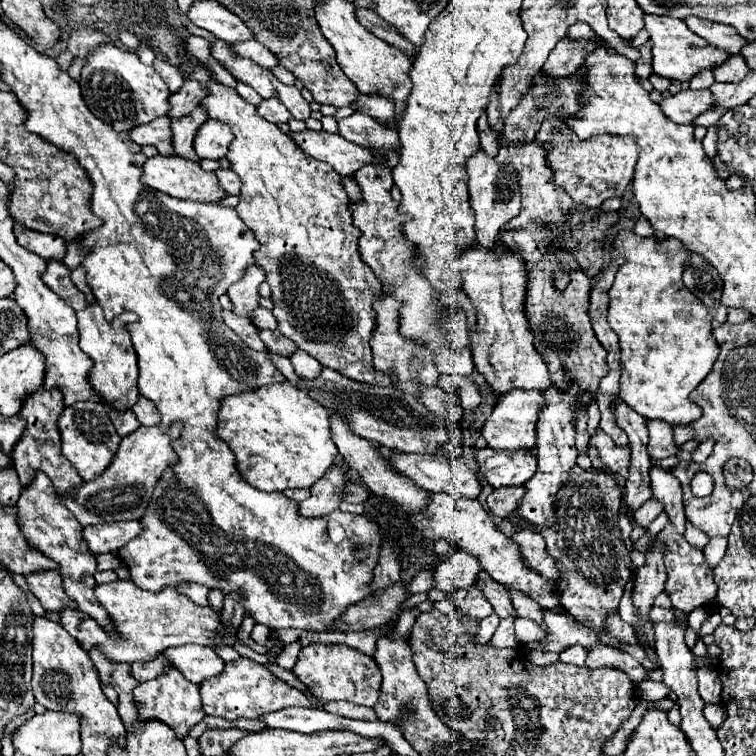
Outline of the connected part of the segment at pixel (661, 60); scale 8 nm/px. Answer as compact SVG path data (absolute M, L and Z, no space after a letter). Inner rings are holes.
M648 13L646 15L646 31L650 33L650 41L652 41L652 71L666 79L690 81L700 69L706 69L706 67L712 69L728 57L728 53L716 49L714 45L704 41L700 35L692 33L686 27L686 23L676 17ZM668 21L672 21L672 25Z

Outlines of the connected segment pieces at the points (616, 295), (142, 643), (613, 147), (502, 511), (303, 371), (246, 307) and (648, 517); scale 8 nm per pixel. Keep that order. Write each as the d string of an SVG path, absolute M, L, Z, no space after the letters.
M620 229L610 247L610 257L612 261L624 259L610 289L608 313L608 323L620 337L622 347L622 401L642 417L664 419L670 425L688 425L702 413L700 407L688 399L688 395L708 375L718 357L718 345L712 337L712 315L708 315L708 307L704 307L682 283L682 273L686 269L690 251L674 237L640 237L634 231Z
M114 581L106 585L96 585L94 589L96 599L100 605L108 611L114 635L100 627L96 619L88 617L80 609L62 609L60 611L60 625L80 643L84 651L98 649L108 661L118 663L136 663L136 661L150 661L156 655L164 653L168 647L178 647L186 643L198 643L198 645L234 645L238 643L236 631L224 629L220 623L220 615L214 613L208 605L198 607L192 605L184 595L180 595L176 589L162 589L160 593L148 593L140 587L136 587L132 581Z
M554 115L544 119L538 135L550 135L550 139L542 141L542 147L546 149L546 165L554 173L554 183L566 191L576 205L588 205L596 209L604 199L624 195L638 161L638 149L632 137L600 135L582 141L576 137L576 133L572 133L572 129L568 129L568 125L560 121L560 117Z
M526 485L520 487L506 487L506 489L496 489L488 495L488 507L494 515L508 519L520 505L520 499L526 493Z
M296 349L296 351L290 355L290 361L292 361L292 365L294 365L294 371L296 371L300 377L306 377L306 379L314 379L314 377L320 373L320 369L322 369L322 365L320 365L312 355L304 353L302 349Z
M252 265L244 279L234 283L228 289L230 301L232 301L232 313L240 317L250 317L250 313L258 307L260 295L258 295L258 285L264 281L264 273L258 265Z
M648 499L648 503L644 503L636 513L634 513L634 521L642 527L642 529L648 529L648 525L662 513L660 509L660 503L656 503L654 499Z

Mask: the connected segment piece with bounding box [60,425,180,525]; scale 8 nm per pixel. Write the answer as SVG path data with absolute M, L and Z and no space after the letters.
M174 425L168 433L160 433L158 427L136 429L120 441L116 455L100 475L96 475L92 481L84 481L80 489L76 489L76 495L60 497L62 505L78 519L80 525L140 519L160 473L166 469L166 465L176 463L176 453L170 447L170 441L176 437L180 437L180 425Z

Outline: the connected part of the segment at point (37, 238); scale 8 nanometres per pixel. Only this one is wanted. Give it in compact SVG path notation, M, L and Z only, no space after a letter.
M14 225L14 235L18 239L18 243L26 249L30 249L32 253L40 255L42 259L50 261L62 261L66 255L66 239L60 235L50 235L50 233L40 233L40 231L32 231L26 229L24 225Z

